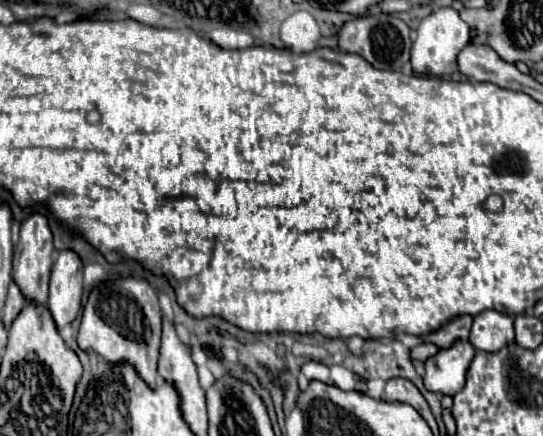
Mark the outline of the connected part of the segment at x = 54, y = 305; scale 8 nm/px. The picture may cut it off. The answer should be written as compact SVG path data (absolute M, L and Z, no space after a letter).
M61 251L51 271L47 299L47 309L57 329L63 329L77 317L81 309L81 293L83 293L83 263L73 251Z

